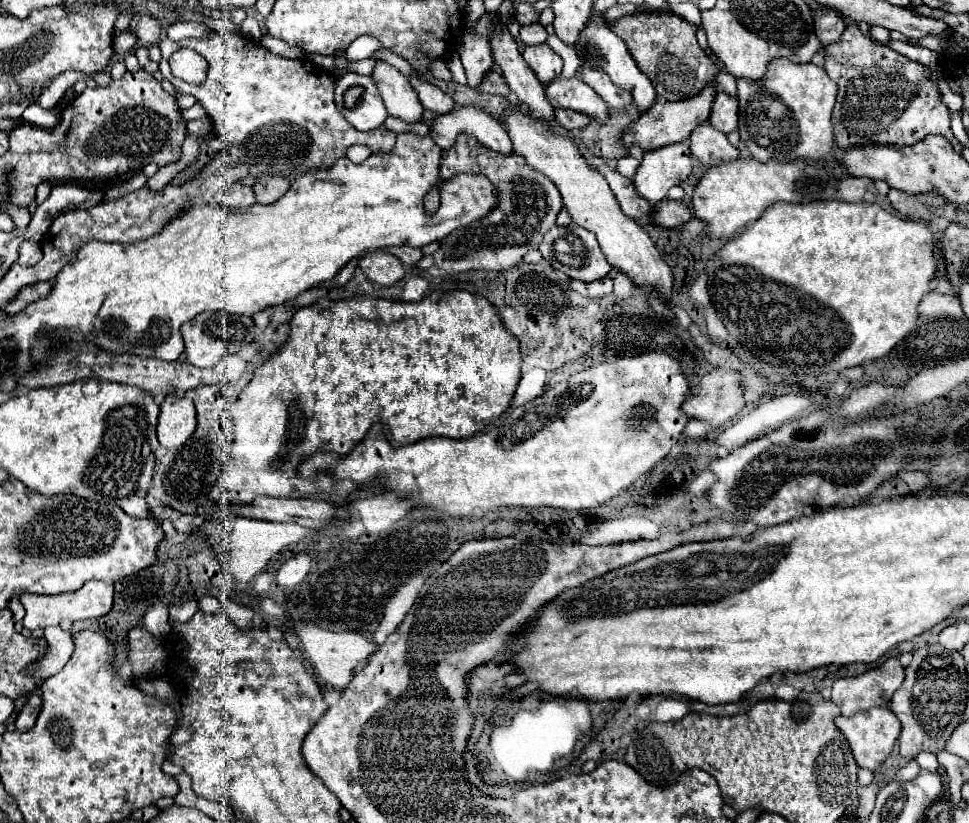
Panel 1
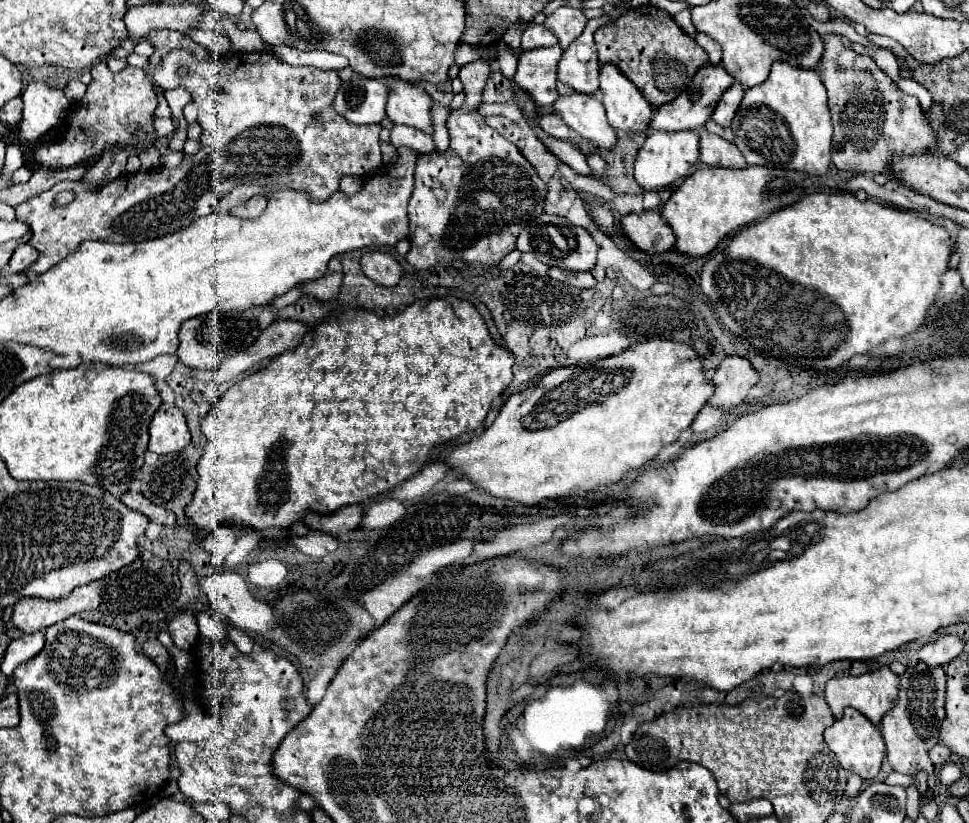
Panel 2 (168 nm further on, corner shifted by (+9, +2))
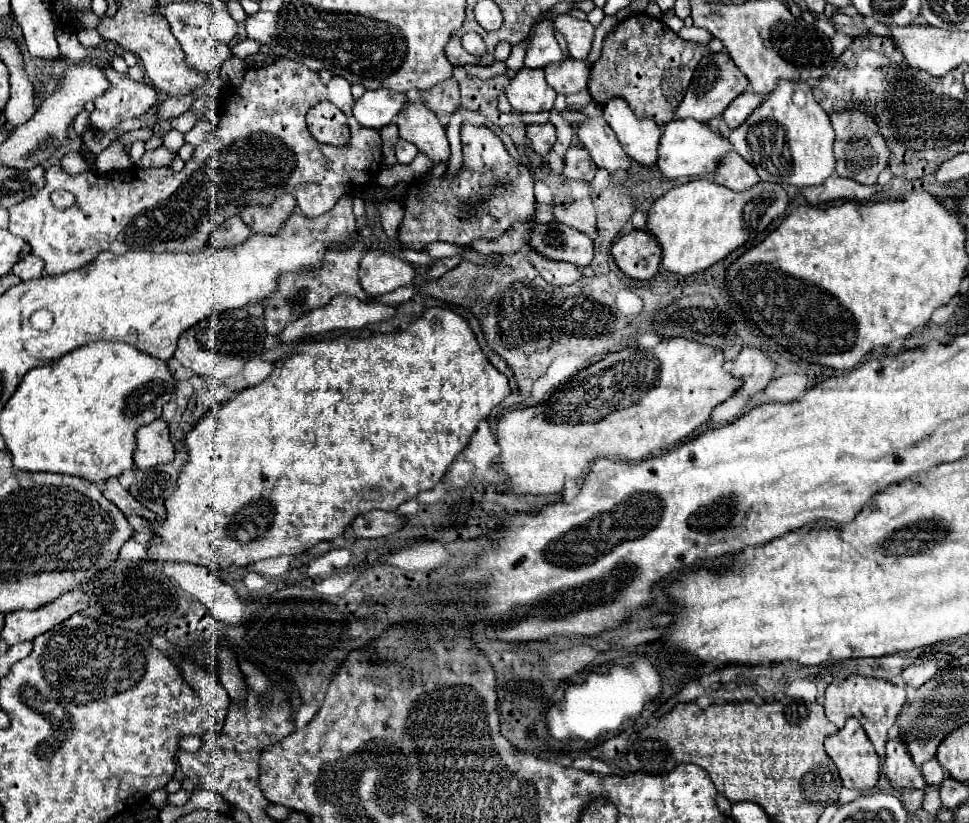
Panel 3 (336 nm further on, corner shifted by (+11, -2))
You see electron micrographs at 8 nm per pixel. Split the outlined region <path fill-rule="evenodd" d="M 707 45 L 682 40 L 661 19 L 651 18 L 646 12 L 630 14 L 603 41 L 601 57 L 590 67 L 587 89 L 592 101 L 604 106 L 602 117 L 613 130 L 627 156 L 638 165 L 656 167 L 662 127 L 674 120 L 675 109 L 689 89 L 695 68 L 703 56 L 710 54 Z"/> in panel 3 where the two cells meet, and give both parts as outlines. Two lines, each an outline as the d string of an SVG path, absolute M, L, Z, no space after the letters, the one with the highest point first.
M646 12L632 13L608 34L603 41L601 57L590 67L587 89L593 98L592 101L605 107L608 100L613 98L626 100L636 118L649 119L659 127L664 127L669 121L674 120L675 109L689 89L699 61L703 56L710 54L707 45L682 40L667 24L663 24L661 19L651 18Z
M608 100L602 116L629 158L643 167L656 167L662 127L649 119L638 119L626 100Z

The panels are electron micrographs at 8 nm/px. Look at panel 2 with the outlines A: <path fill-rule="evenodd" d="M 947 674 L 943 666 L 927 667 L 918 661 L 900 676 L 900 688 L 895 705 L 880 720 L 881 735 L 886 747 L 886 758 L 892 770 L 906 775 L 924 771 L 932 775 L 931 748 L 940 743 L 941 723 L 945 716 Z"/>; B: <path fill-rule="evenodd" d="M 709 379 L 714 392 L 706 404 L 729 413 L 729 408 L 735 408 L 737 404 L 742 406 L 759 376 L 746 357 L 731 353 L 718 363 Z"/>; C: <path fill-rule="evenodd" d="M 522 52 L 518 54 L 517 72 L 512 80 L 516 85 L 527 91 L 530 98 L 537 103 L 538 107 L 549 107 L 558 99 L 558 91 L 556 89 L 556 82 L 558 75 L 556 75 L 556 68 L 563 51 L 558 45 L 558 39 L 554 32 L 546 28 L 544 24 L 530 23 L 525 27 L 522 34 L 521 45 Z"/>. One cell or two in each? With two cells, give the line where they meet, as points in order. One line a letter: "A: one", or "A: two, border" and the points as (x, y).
A: one
B: one
C: two, border (557, 45), (535, 47), (523, 51)

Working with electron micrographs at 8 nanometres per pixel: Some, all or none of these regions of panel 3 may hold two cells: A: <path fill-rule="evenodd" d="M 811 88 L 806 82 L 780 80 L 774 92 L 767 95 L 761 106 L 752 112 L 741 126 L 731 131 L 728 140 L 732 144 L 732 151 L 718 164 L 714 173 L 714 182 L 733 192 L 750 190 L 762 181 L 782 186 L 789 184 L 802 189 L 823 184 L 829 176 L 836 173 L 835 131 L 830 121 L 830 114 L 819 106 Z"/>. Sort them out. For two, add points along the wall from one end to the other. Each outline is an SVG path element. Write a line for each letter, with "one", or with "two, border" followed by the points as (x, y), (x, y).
A: two, border (732, 151), (736, 151), (754, 169), (761, 181)

